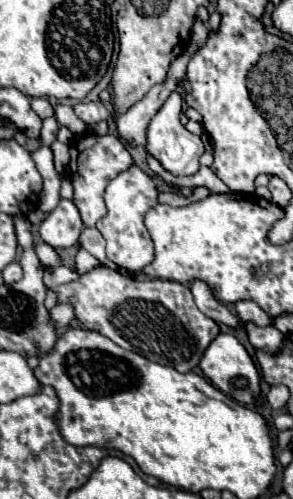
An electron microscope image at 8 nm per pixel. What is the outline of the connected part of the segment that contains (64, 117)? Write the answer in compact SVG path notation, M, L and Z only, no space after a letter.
M58 104L56 106L56 110L54 110L54 116L56 116L56 120L62 124L62 126L66 126L70 132L74 132L74 134L82 134L88 126L74 114L74 110L72 110L72 106L68 106L68 104Z

